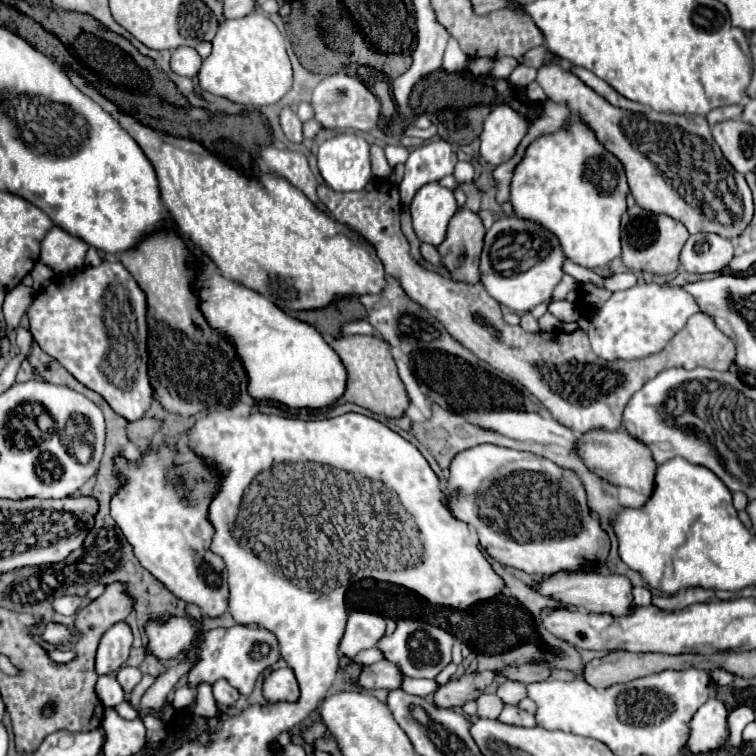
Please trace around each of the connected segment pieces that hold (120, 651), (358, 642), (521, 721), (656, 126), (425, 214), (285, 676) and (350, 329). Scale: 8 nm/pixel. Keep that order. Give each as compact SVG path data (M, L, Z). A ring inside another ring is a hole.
M126 622L114 624L100 640L98 654L96 654L96 672L100 676L118 672L130 654L132 640L134 636Z
M352 612L348 616L346 634L340 642L340 652L346 656L356 656L362 650L374 648L386 632L386 620L372 612Z
M504 706L498 720L504 722L504 724L512 724L512 726L536 726L534 714L524 712L518 706Z
M558 64L540 66L536 82L550 100L564 100L574 118L584 120L624 164L630 192L640 208L682 222L690 234L714 232L724 238L736 238L746 230L754 216L752 190L744 176L724 160L704 116L660 114L654 110L634 114L616 108Z
M438 182L424 184L410 204L416 236L422 242L438 246L444 240L446 226L456 210L458 206L450 188L444 188Z
M278 668L268 674L262 686L264 698L274 704L274 702L296 702L300 696L296 676L292 668Z
M352 320L342 326L342 334L376 334L366 320Z

